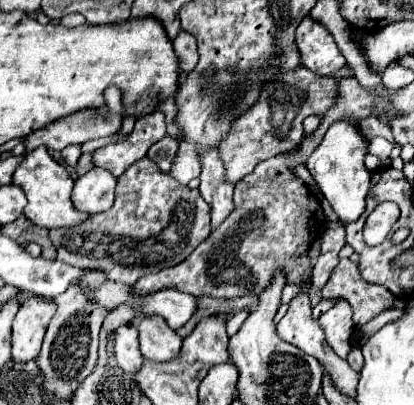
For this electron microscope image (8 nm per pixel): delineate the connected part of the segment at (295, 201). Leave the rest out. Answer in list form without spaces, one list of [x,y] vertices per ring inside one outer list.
[[[356,78],[338,80],[336,104],[328,110],[320,128],[312,136],[306,136],[302,140],[300,150],[280,154],[280,156],[274,156],[266,162],[260,162],[252,174],[244,176],[236,184],[236,190],[234,190],[232,214],[216,230],[210,232],[210,236],[190,254],[188,260],[184,260],[178,266],[172,266],[168,270],[160,270],[156,274],[148,274],[148,276],[140,278],[134,284],[136,294],[150,294],[150,292],[156,292],[162,288],[174,288],[174,290],[180,290],[180,292],[192,294],[192,296],[204,294],[204,296],[214,296],[214,298],[234,298],[234,296],[242,296],[242,294],[260,294],[270,284],[270,278],[276,272],[276,268],[284,268],[288,282],[302,284],[312,274],[316,258],[320,256],[320,244],[312,244],[312,242],[316,242],[316,238],[322,234],[324,214],[322,214],[318,198],[314,198],[312,192],[306,188],[306,184],[298,176],[292,174],[290,166],[292,164],[304,164],[308,160],[308,156],[314,152],[314,148],[318,146],[318,142],[322,140],[322,136],[326,134],[328,126],[334,124],[336,120],[350,118],[350,116],[368,118],[368,116],[378,116],[378,114],[380,114],[380,108],[376,106],[374,96],[364,86],[360,86],[360,82]]]

